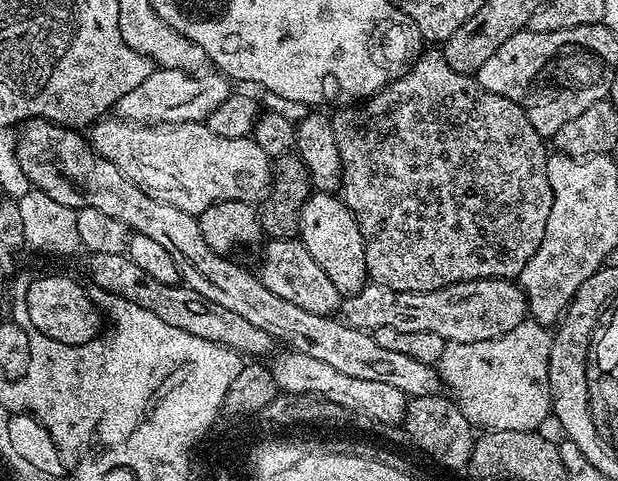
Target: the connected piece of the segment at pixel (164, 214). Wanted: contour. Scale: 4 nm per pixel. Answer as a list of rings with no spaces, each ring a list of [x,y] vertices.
[[[27,120],[20,125],[16,133],[17,160],[34,189],[43,191],[50,198],[55,198],[60,205],[73,209],[100,210],[103,214],[115,218],[115,222],[123,222],[130,233],[147,234],[147,238],[153,239],[167,250],[167,254],[171,254],[181,275],[180,283],[195,290],[195,294],[203,294],[203,298],[208,298],[211,302],[224,306],[234,314],[247,318],[247,322],[259,326],[259,330],[267,330],[267,334],[271,334],[274,341],[281,343],[282,340],[285,343],[282,345],[294,352],[311,354],[311,358],[319,358],[319,362],[327,362],[327,366],[351,378],[368,378],[370,382],[387,382],[390,386],[403,390],[409,398],[431,396],[442,387],[441,377],[438,376],[434,365],[418,362],[416,358],[410,358],[407,354],[399,354],[395,350],[386,350],[384,346],[379,346],[379,342],[375,342],[373,335],[363,331],[362,328],[351,327],[349,323],[336,315],[311,314],[300,306],[295,306],[295,302],[287,302],[279,298],[279,294],[271,294],[271,290],[263,286],[260,275],[253,273],[252,276],[243,265],[229,260],[233,258],[211,250],[211,246],[207,246],[206,240],[203,239],[203,230],[199,230],[196,216],[187,214],[187,210],[179,210],[179,206],[159,202],[159,198],[151,198],[151,194],[139,190],[139,186],[135,186],[131,178],[124,176],[119,166],[107,162],[107,158],[100,156],[88,139],[77,132],[80,131],[64,124],[53,124],[49,120]]]

